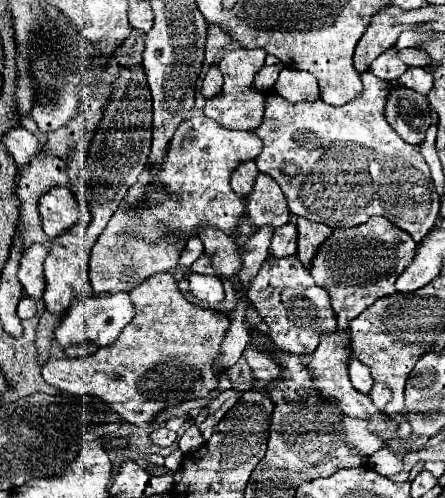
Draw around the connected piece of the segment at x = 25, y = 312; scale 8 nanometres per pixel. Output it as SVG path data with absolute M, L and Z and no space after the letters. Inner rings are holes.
M22 299L22 301L18 303L18 317L20 317L20 319L30 319L30 317L34 317L34 315L36 315L36 305L34 305L34 301Z

